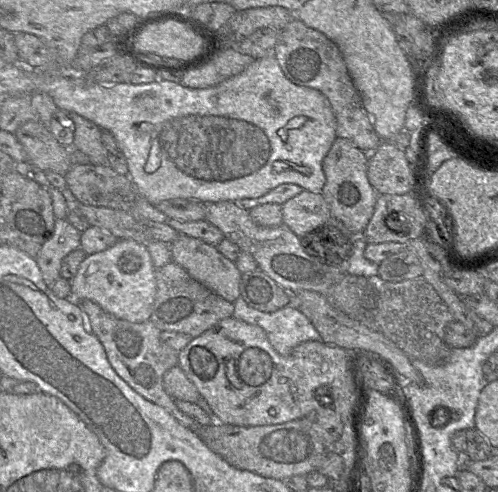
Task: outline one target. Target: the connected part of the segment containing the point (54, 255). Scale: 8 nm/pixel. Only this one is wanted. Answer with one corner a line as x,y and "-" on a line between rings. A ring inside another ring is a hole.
67,219
55,220
52,236
42,245
36,259
45,283
52,285
61,277
63,259
81,246
81,232

